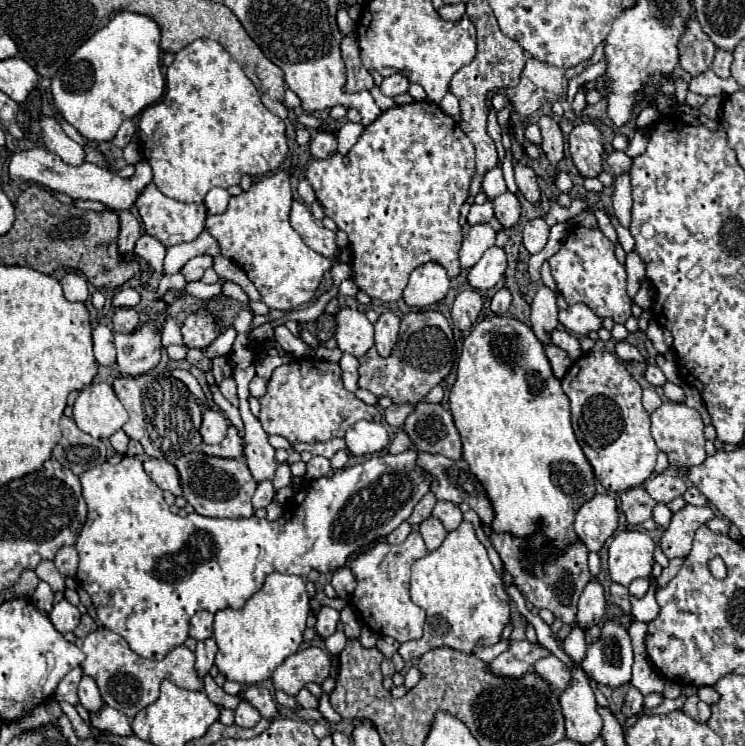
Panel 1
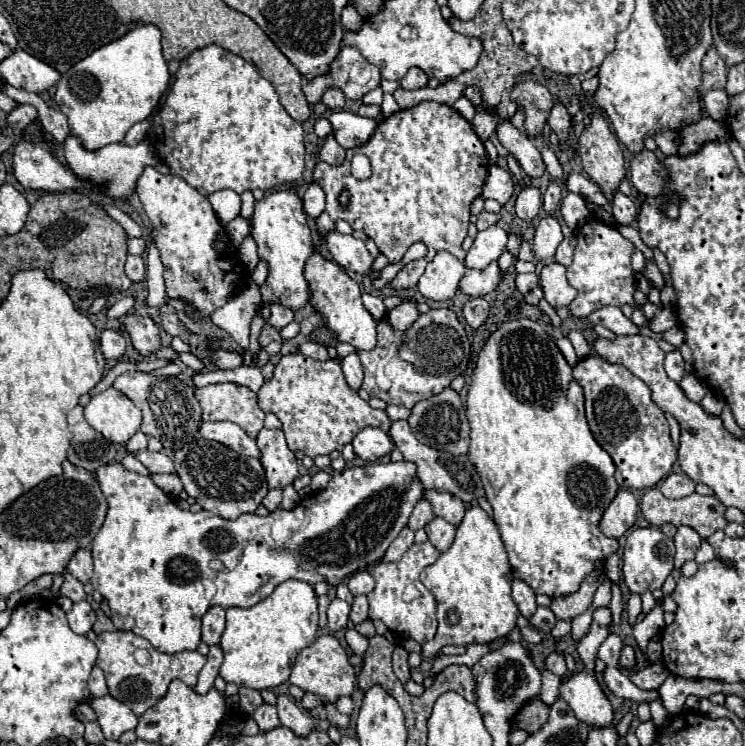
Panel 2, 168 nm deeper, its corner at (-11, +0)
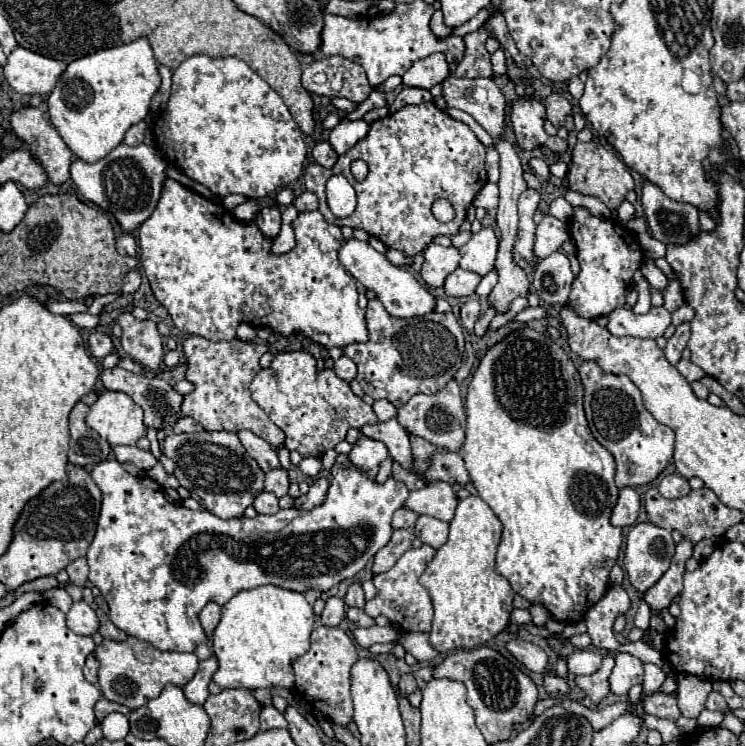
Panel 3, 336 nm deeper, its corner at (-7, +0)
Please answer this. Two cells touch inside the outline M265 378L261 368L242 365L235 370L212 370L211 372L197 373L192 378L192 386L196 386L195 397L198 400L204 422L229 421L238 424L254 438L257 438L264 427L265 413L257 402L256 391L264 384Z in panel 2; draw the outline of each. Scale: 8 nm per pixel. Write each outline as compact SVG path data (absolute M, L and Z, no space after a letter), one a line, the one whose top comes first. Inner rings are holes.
M242 365L235 368L235 370L212 370L211 372L206 372L206 374L197 373L192 378L192 386L202 388L211 384L235 382L248 386L250 390L256 392L264 384L264 380L260 367Z
M235 382L211 384L198 388L195 397L201 406L201 418L204 422L234 422L254 438L257 438L264 427L265 413L257 402L257 393L250 390L248 386Z

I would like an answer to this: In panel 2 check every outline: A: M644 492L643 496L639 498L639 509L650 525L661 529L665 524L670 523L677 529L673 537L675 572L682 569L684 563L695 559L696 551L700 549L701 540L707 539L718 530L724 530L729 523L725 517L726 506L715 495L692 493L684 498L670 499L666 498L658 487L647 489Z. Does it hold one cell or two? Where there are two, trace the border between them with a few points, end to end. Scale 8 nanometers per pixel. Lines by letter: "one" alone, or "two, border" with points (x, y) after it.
A: two, border (677, 529), (681, 525), (688, 525), (702, 539)

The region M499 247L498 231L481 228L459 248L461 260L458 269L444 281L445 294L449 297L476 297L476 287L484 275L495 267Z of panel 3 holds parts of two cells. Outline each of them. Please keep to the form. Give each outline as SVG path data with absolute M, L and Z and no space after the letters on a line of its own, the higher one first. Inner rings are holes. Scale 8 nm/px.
M491 227L481 228L470 240L459 248L459 267L480 276L488 274L495 267L499 247L498 231Z
M460 267L449 274L447 280L444 281L445 294L449 297L463 297L464 299L471 299L476 297L476 287L482 281L483 276L476 274L476 272L469 272Z

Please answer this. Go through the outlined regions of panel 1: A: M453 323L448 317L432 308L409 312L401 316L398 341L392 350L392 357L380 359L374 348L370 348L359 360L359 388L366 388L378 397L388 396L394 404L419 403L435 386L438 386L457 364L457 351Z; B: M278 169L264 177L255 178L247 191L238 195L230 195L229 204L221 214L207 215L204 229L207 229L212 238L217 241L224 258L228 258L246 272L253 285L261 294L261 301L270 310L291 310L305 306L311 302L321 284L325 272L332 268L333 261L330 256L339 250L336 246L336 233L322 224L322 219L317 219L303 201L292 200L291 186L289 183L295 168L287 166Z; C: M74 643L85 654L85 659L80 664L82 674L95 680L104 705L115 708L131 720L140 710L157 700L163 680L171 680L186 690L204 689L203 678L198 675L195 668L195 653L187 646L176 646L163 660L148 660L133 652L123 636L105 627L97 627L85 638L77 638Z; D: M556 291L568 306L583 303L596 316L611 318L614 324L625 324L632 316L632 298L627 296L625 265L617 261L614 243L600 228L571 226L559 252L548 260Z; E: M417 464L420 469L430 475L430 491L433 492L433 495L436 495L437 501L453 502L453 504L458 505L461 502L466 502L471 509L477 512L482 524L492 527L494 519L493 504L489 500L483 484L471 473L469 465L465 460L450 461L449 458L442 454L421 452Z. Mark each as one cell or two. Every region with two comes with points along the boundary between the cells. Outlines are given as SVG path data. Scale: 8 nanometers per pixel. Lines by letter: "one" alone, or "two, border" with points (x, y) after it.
A: one
B: two, border (292, 200), (288, 213), (290, 226), (312, 249), (329, 257)
C: one
D: one
E: one

